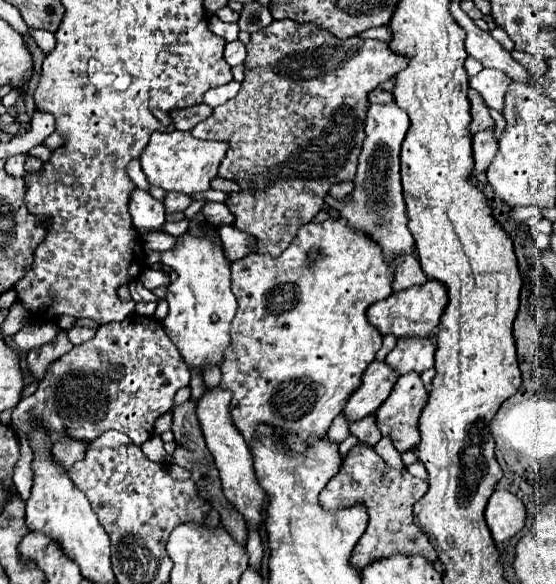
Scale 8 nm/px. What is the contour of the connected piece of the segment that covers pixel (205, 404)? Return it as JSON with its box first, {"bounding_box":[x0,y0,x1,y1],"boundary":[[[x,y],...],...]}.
{"bounding_box":[197,385,265,529],"boundary":[[[221,385],[215,389],[205,389],[203,397],[197,403],[197,417],[205,435],[205,443],[215,459],[215,467],[219,469],[221,483],[225,497],[245,515],[245,521],[249,521],[255,529],[263,523],[263,505],[265,505],[265,493],[261,487],[257,487],[255,471],[253,471],[253,459],[249,453],[249,447],[243,439],[243,435],[233,427],[231,413],[229,413],[229,401],[231,401],[231,391],[223,389]]]}

